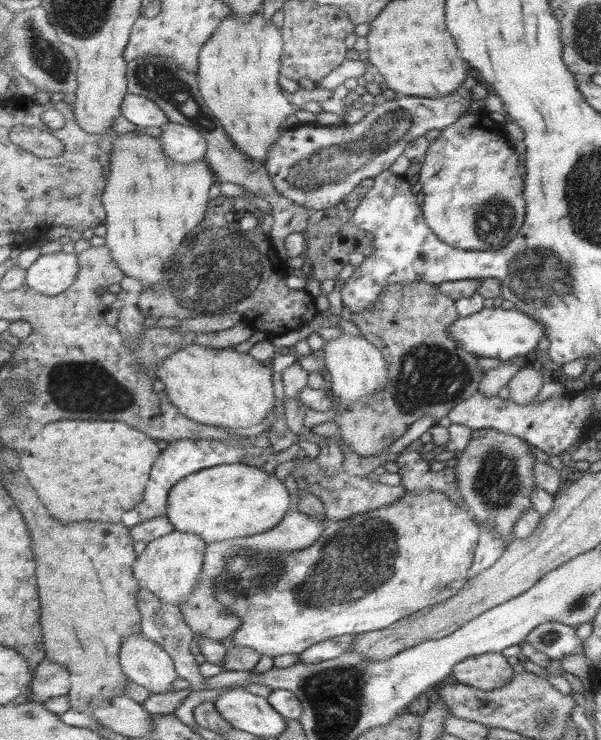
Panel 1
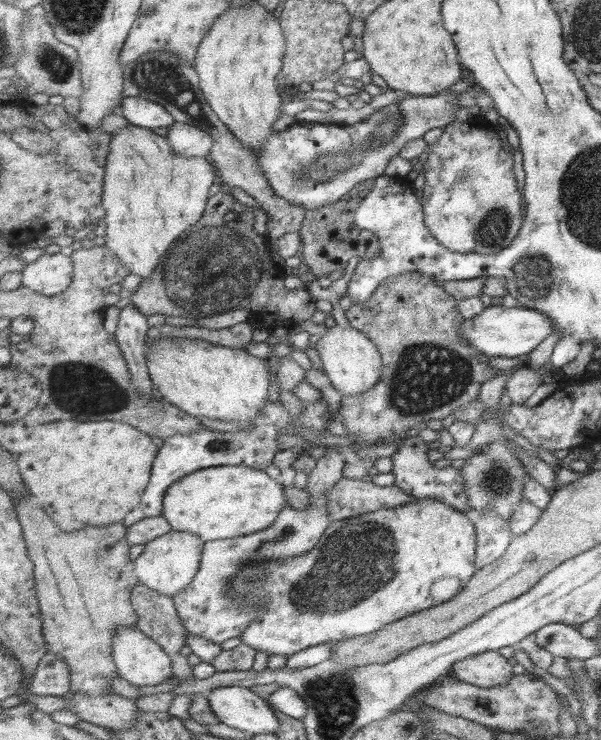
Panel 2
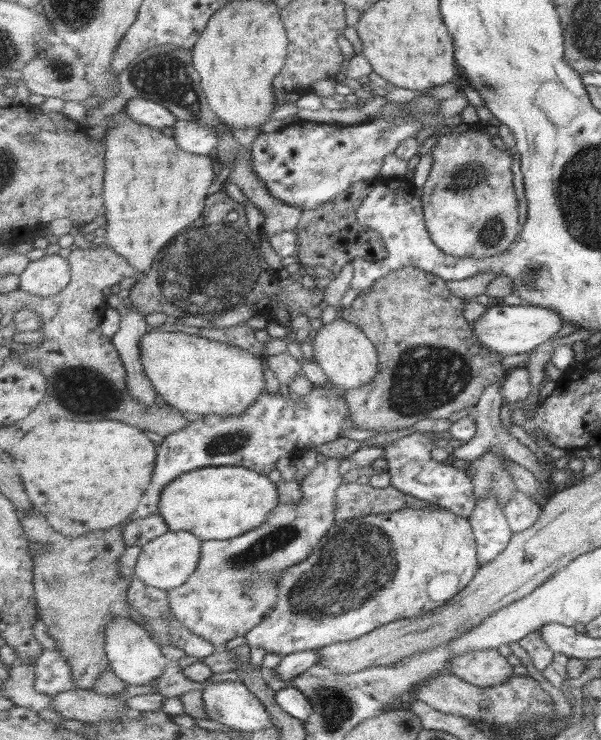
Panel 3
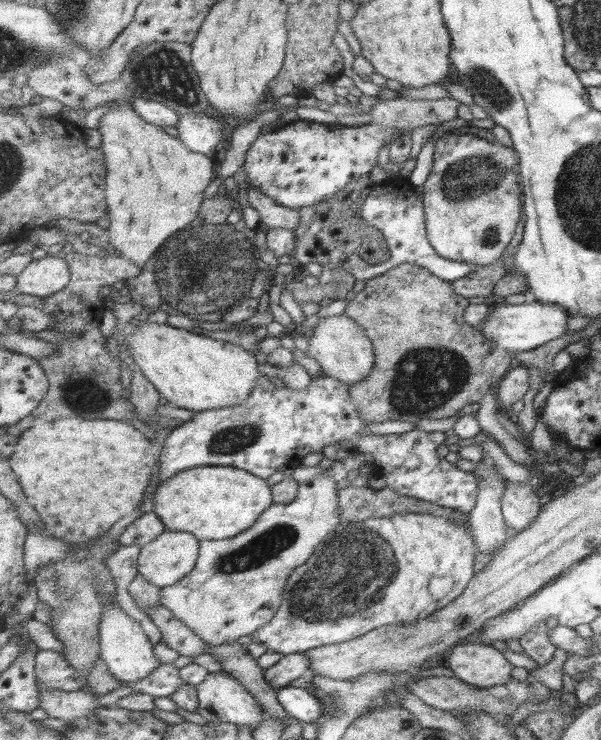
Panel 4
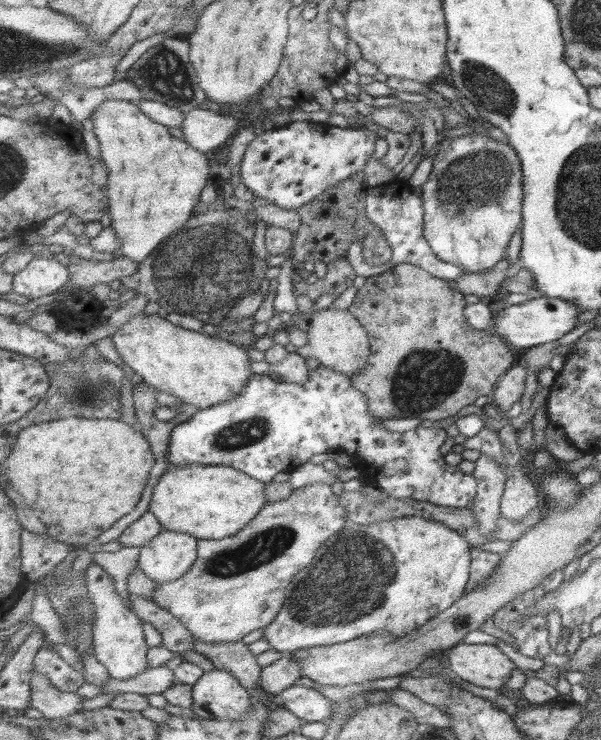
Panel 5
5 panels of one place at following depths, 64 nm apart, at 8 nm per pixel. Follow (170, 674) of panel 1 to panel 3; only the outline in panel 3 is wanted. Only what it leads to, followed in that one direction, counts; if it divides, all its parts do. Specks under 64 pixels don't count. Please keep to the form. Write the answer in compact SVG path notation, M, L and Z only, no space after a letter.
M115 617L106 626L106 651L115 674L129 685L150 684L163 674L171 662L145 627L127 617Z

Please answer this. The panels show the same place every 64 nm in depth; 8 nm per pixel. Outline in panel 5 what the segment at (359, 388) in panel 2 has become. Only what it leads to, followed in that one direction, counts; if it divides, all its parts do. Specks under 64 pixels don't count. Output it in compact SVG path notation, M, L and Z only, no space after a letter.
M332 306L312 312L313 318L308 320L307 350L309 356L317 358L323 365L330 366L352 378L362 373L368 365L371 354L370 336L360 320L351 310L338 310Z

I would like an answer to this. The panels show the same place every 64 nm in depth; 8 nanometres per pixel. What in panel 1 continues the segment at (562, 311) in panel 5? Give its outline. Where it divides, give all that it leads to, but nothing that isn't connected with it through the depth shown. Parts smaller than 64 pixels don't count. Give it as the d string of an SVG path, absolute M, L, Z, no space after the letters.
M492 306L471 316L461 316L450 326L450 333L469 352L477 356L505 361L517 359L518 356L527 356L529 352L536 350L539 340L545 336L545 328L539 319L529 313Z

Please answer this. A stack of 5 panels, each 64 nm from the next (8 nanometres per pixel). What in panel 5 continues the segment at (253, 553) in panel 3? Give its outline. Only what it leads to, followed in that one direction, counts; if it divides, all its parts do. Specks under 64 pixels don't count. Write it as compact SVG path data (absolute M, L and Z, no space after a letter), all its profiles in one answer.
M313 484L306 485L305 487L299 488L299 490L293 492L287 500L281 500L281 502L269 503L256 519L242 528L241 531L237 532L235 536L228 536L223 540L203 540L198 539L198 559L193 564L190 572L187 572L183 578L175 580L175 582L167 582L167 584L159 584L159 587L155 589L153 600L165 608L178 618L185 626L190 630L197 639L201 639L203 642L208 643L228 643L240 641L243 636L251 634L253 630L257 628L265 628L269 626L282 611L284 604L286 603L287 592L286 588L293 583L293 578L297 577L299 570L309 567L313 564L313 560L318 556L318 550L324 545L326 541L329 541L332 536L338 535L345 527L349 524L347 518L347 510L341 506L341 496L337 496L331 488L331 484Z

